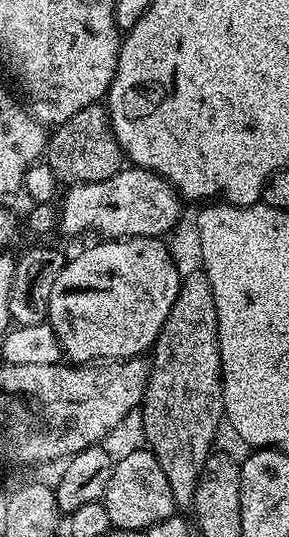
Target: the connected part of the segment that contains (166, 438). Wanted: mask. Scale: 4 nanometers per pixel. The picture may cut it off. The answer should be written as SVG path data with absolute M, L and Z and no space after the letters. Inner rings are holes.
M195 268L187 277L183 277L177 294L177 300L161 327L157 342L150 354L149 380L138 410L142 432L148 451L160 462L164 478L172 490L172 498L179 509L189 509L194 502L196 482L204 470L204 462L210 457L213 442L225 408L223 406L222 369L219 362L218 315L211 284L200 268Z

